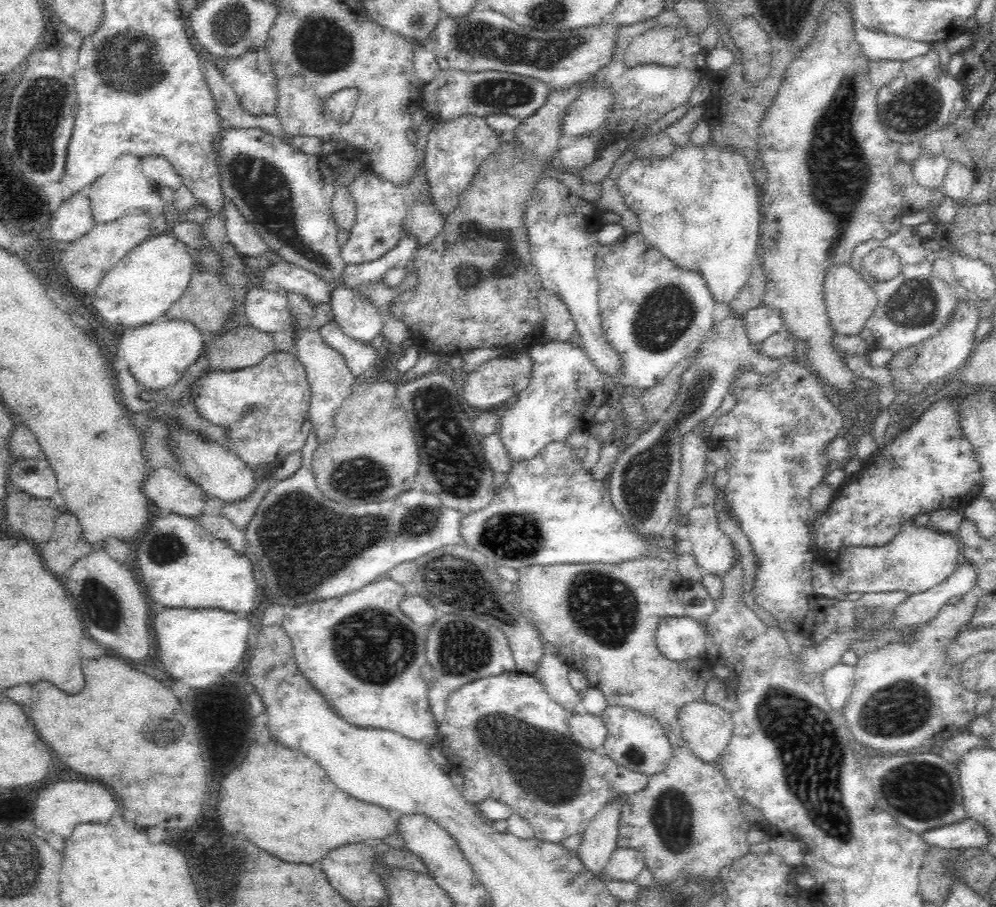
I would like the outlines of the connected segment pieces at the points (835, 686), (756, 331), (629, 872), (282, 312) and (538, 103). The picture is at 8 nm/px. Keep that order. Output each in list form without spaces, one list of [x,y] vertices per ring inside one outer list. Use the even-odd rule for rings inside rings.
[[[838,663],[822,676],[822,693],[832,711],[842,713],[855,687],[855,668],[850,664]]]
[[[756,306],[747,310],[742,316],[745,320],[747,337],[754,348],[759,348],[762,342],[782,329],[780,315],[775,310]]]
[[[618,846],[605,864],[604,877],[632,881],[646,866],[646,861],[632,848]]]
[[[252,282],[240,316],[259,331],[270,335],[282,332],[291,318],[291,308],[284,294],[268,291],[260,282]]]
[[[441,71],[423,85],[421,103],[440,118],[456,118],[456,114],[510,114],[521,119],[530,118],[544,106],[552,92],[541,80],[509,72],[458,72]]]

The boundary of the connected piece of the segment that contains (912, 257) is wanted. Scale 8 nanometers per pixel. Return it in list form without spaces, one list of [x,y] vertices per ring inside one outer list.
[[[902,225],[894,236],[880,243],[897,252],[901,262],[900,274],[888,282],[875,281],[872,275],[862,268],[863,258],[876,243],[864,241],[855,248],[852,256],[851,267],[874,289],[877,298],[874,314],[868,319],[860,334],[874,349],[882,347],[900,351],[928,341],[942,330],[952,311],[956,290],[932,274],[932,263],[938,258],[954,260],[954,258],[960,258],[960,255],[942,248],[933,251],[928,247],[926,238],[914,233],[915,231],[914,227]]]

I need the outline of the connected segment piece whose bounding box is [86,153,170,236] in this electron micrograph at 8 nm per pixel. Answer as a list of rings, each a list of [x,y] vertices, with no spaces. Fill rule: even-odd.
[[[120,154],[104,174],[94,180],[86,190],[89,197],[90,208],[94,222],[110,222],[124,215],[142,212],[149,218],[148,230],[151,235],[159,235],[170,232],[170,221],[164,214],[165,203],[160,197],[161,188],[148,180],[143,169],[140,157],[133,154]]]

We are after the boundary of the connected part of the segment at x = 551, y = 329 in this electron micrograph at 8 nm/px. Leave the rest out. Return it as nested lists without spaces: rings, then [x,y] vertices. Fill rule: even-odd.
[[[541,286],[537,290],[539,310],[544,315],[544,337],[554,342],[577,341],[574,317],[567,304],[555,293]]]

